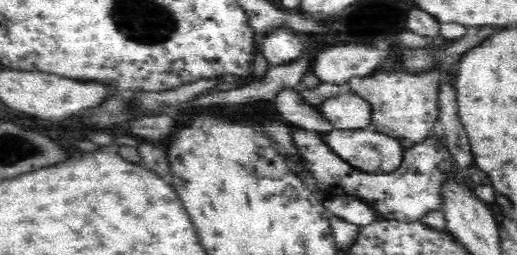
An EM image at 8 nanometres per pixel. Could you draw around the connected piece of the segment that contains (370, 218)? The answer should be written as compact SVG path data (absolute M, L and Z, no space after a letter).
M351 195L333 196L331 200L323 201L323 205L328 212L357 226L367 226L375 222L375 218L378 218L377 212L369 207L369 203L365 203L365 200L353 198Z

